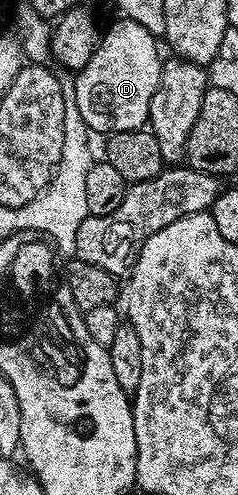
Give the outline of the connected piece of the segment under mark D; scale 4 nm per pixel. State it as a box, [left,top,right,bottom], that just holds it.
[74,18,164,133]

